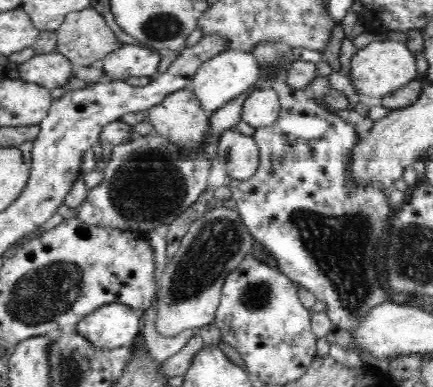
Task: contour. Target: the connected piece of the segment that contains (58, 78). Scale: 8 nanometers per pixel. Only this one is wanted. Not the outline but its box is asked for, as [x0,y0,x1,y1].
[17,52,75,91]

